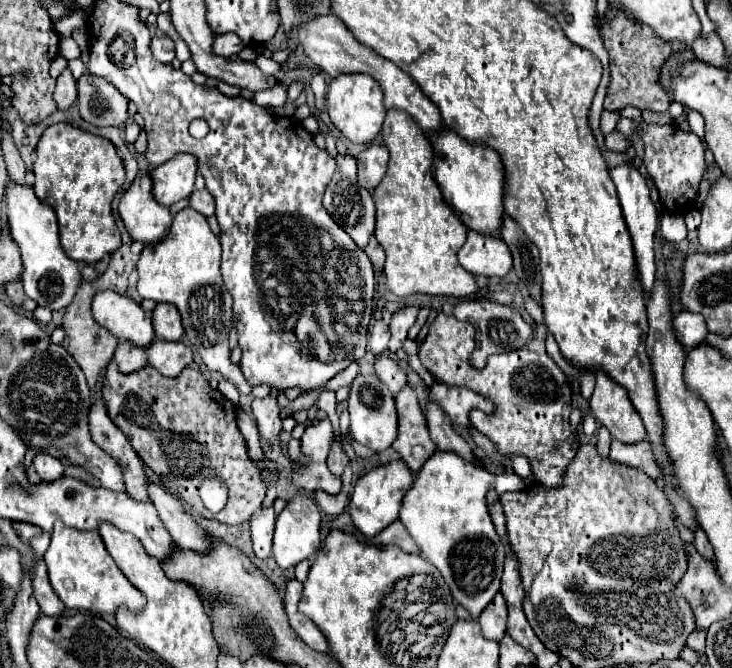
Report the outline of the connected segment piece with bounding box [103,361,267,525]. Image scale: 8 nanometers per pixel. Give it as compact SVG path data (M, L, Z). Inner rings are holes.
M111 361L105 371L105 383L103 383L103 399L109 417L113 423L125 433L137 455L157 473L161 485L171 493L177 495L179 499L185 501L189 509L199 513L205 519L215 519L219 523L227 525L239 525L251 519L251 515L261 507L261 501L267 493L265 485L259 479L257 467L251 463L245 447L245 439L241 437L237 429L237 415L235 415L235 405L221 395L217 389L209 385L209 381L191 367L185 367L181 375L175 379L159 375L153 367L143 367L135 373L121 373L117 365ZM207 477L221 477L221 481L227 485L229 501L223 511L219 513L209 513L199 497L199 487L203 479Z

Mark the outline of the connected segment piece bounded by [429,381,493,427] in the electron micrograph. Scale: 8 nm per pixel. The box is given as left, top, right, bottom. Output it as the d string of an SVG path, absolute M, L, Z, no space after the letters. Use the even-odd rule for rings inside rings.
M435 381L429 387L429 399L433 403L437 403L449 415L453 425L461 425L461 427L467 427L471 409L489 409L489 407L493 407L487 399L481 401L481 395L473 393L471 389L449 387L449 385L443 385L439 381Z

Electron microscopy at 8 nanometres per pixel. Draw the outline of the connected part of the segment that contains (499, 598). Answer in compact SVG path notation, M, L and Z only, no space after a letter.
M501 593L495 595L493 603L489 603L489 607L485 607L485 611L479 615L479 625L483 631L485 639L493 639L493 641L501 641L505 631L507 631L507 605Z

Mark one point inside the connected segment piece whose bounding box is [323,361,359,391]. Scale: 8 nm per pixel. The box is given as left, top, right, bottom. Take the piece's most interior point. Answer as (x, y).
(345, 378)

